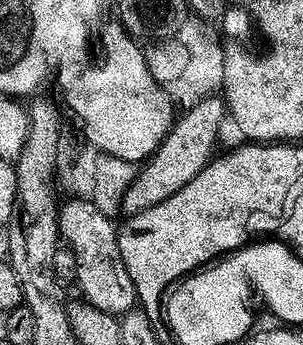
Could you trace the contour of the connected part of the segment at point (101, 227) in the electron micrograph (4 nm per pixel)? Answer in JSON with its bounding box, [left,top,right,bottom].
[58,200,137,315]

